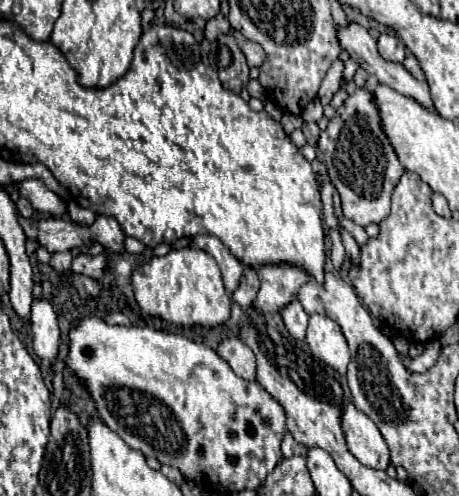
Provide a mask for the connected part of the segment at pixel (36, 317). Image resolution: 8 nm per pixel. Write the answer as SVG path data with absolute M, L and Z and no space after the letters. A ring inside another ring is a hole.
M34 300L32 304L32 334L34 334L34 354L40 358L42 366L50 370L50 366L58 358L60 348L60 328L58 316L50 304L50 300Z

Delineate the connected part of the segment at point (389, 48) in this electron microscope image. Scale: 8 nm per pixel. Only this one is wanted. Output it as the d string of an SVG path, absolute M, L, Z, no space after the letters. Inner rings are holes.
M380 34L378 38L378 52L384 60L402 62L404 60L404 44L396 34Z

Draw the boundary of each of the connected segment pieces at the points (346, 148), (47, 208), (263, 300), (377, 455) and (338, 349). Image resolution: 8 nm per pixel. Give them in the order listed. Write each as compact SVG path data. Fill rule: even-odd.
M362 86L346 98L346 102L336 110L334 120L330 120L328 130L322 132L322 136L318 140L318 152L320 152L320 158L328 166L328 174L330 174L332 184L340 192L342 212L344 212L346 218L354 220L360 226L368 226L370 222L378 224L380 220L384 220L388 216L390 196L392 196L400 176L404 174L404 166L398 162L398 156L396 156L388 136L384 136L384 130L380 128L380 112L376 108L376 100L372 100L370 90L366 90Z
M28 178L28 180L20 182L20 194L24 198L28 198L32 208L38 212L48 212L54 216L66 214L66 202L60 200L60 196L56 196L50 188L46 188L46 184L42 180Z
M288 264L260 266L256 272L260 278L260 290L254 300L254 310L262 314L280 312L296 300L296 292L308 282L308 274L304 270Z
M352 402L346 404L344 416L342 416L342 428L346 436L346 444L350 452L364 464L376 470L386 470L390 464L390 452L386 440L380 436L380 430L376 424L356 410Z
M312 314L308 322L306 342L314 358L332 366L340 374L346 374L346 366L350 362L348 342L342 334L342 328L324 314Z

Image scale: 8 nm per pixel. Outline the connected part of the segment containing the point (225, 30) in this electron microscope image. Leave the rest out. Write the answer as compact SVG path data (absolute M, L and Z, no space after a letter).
M218 14L218 16L207 21L204 36L208 41L213 42L219 36L228 34L229 32L230 23L228 24L228 18L224 14Z

